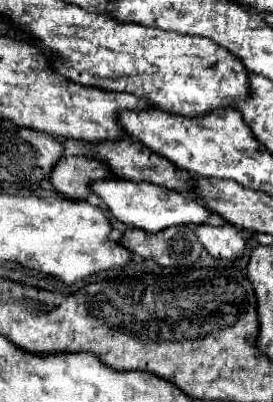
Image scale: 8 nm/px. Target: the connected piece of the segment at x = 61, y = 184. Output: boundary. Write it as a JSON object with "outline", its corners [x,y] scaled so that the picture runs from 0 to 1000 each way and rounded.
{"outline":[[[231,388],[223,403],[194,413],[179,453],[194,468],[275,498],[311,498],[326,488],[326,453],[333,448],[370,448],[370,443],[407,443],[414,433],[377,403],[326,398],[311,388]]]}

